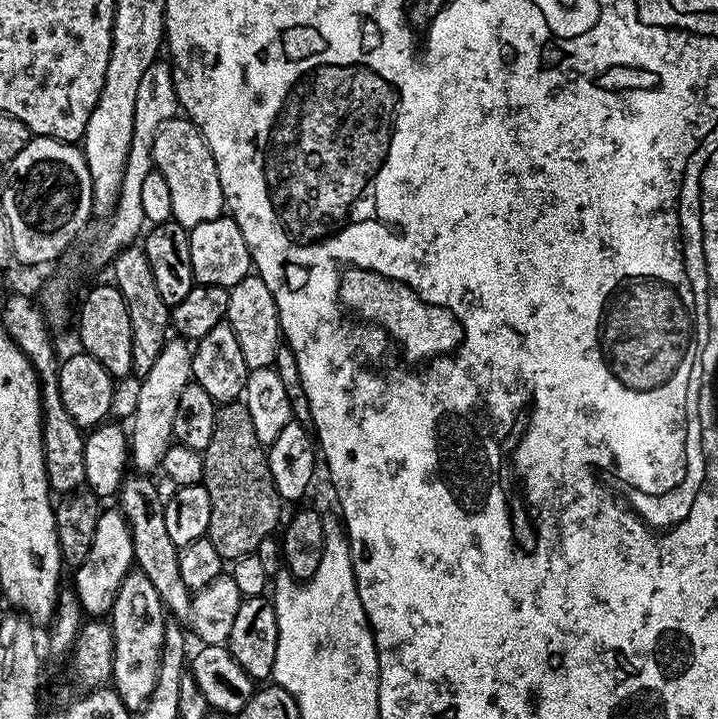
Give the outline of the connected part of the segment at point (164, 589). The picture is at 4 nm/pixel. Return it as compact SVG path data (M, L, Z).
M132 474L120 485L118 493L118 511L124 515L128 529L132 532L132 545L134 546L134 562L137 569L149 578L162 598L165 609L175 619L184 620L191 617L192 593L179 573L178 558L179 549L174 546L170 539L170 533L166 530L166 518L164 517L165 501L160 500L160 492L156 484L144 474Z

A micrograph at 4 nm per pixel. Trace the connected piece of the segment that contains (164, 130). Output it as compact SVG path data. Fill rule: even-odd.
M187 118L168 120L158 130L152 147L155 171L166 178L170 185L170 199L174 206L172 219L191 230L202 222L218 218L226 208L222 194L222 182L218 182L218 166L206 138L198 126Z

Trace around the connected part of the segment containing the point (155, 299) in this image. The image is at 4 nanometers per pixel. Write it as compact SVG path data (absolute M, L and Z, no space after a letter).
M129 246L111 257L111 283L116 285L126 302L126 314L130 314L130 358L132 375L143 378L150 374L162 346L170 338L170 305L162 302L158 286L154 282L154 270L150 270L150 258L146 258L143 247Z

